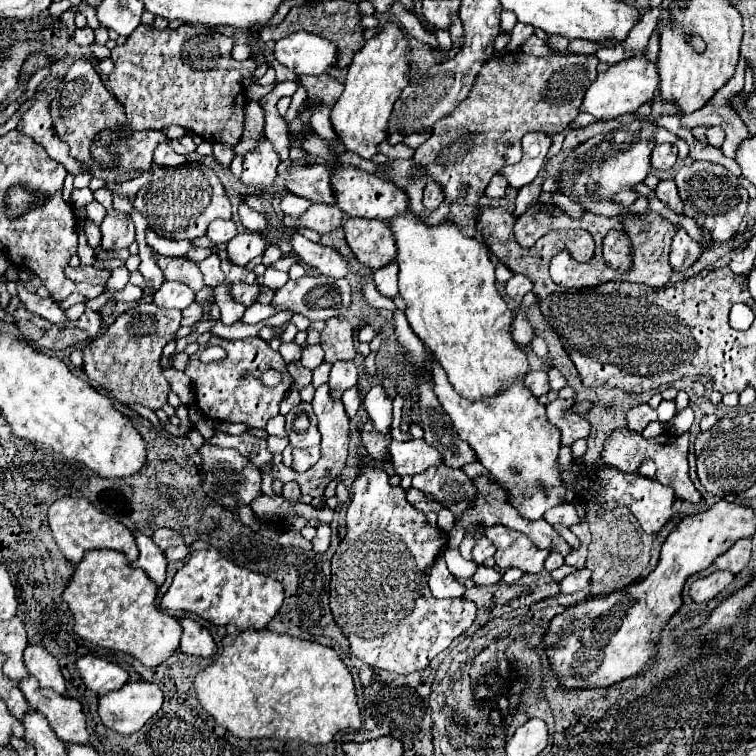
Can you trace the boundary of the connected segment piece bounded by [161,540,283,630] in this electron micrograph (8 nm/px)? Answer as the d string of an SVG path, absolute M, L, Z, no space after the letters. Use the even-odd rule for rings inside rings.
M201 540L191 544L189 564L177 570L171 588L161 600L163 610L185 610L197 614L199 618L211 624L217 626L233 624L239 630L245 630L249 626L255 626L257 630L265 628L271 622L271 618L279 612L281 604L283 604L283 586L277 580L235 566L233 562L225 560L211 544ZM179 598L183 598L181 606Z

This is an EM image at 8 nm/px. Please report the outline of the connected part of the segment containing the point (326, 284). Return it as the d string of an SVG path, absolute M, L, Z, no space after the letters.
M303 276L299 280L289 280L283 288L275 290L273 302L271 302L277 310L291 310L297 314L307 316L309 320L327 320L331 316L339 316L343 314L349 304L351 304L351 286L345 278L335 280L329 276Z

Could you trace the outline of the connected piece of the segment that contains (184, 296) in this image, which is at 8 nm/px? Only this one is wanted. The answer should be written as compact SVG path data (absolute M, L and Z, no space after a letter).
M165 282L159 292L153 296L153 302L161 308L179 308L185 310L195 300L195 292L181 282Z

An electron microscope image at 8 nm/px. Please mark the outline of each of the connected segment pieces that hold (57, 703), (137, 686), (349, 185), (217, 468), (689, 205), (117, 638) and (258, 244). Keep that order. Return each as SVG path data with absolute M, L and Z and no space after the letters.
M25 676L25 680L19 682L19 690L23 692L29 708L41 712L65 744L89 742L89 732L85 726L87 718L81 710L79 700L67 698L53 690L43 690L33 676Z
M127 682L123 688L99 698L101 724L119 734L135 734L163 704L163 692L151 682Z
M335 158L331 162L331 166L333 166L333 194L337 194L337 206L347 216L389 220L389 218L395 218L397 214L401 214L401 212L407 210L409 198L393 182L383 180L379 176L373 176L369 172L363 172L359 166L345 164L339 158Z
M203 444L199 448L199 454L203 456L203 468L199 472L201 474L201 480L203 480L203 488L221 506L233 508L237 502L251 504L261 494L261 472L259 472L259 468L253 466L237 450L217 448L217 446Z
M693 162L677 170L675 184L679 188L679 196L685 204L685 214L695 218L707 230L711 230L715 242L725 242L733 238L743 222L747 212L747 190L741 186L739 178L733 176L727 168L711 162Z
M91 550L81 564L77 564L63 600L69 604L75 618L75 632L83 640L113 652L129 652L147 668L161 666L177 648L191 656L211 658L215 654L215 642L209 630L191 618L183 618L179 624L177 618L163 614L155 604L157 590L157 584L141 568L131 568L125 554L115 550Z
M237 234L233 240L227 242L225 252L229 260L237 266L247 266L249 260L257 258L263 254L267 242L259 234Z

